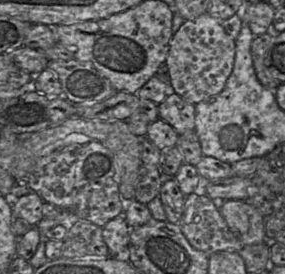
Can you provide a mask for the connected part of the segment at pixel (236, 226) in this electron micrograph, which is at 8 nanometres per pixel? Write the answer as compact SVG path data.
M240 200L219 202L219 212L232 233L246 245L267 242L265 217L252 205Z

